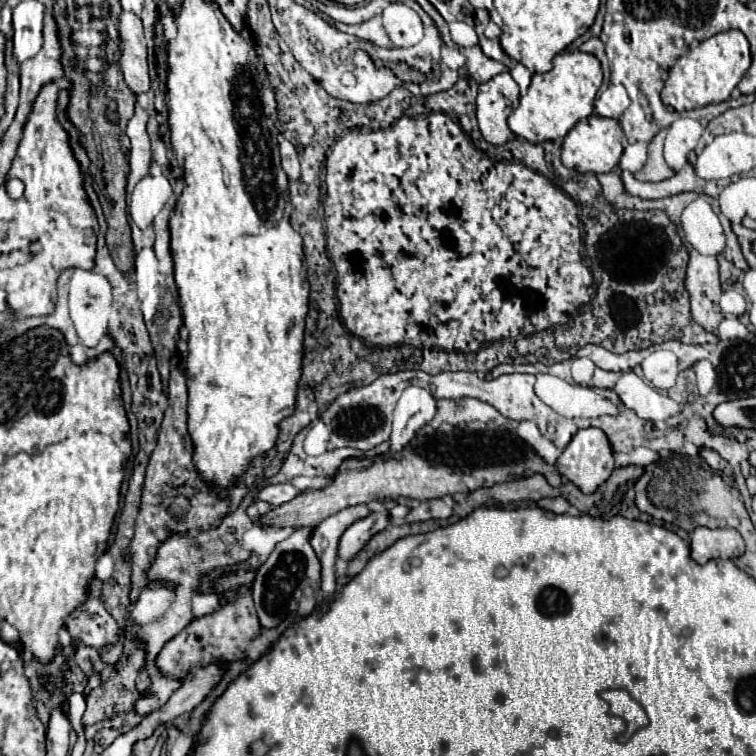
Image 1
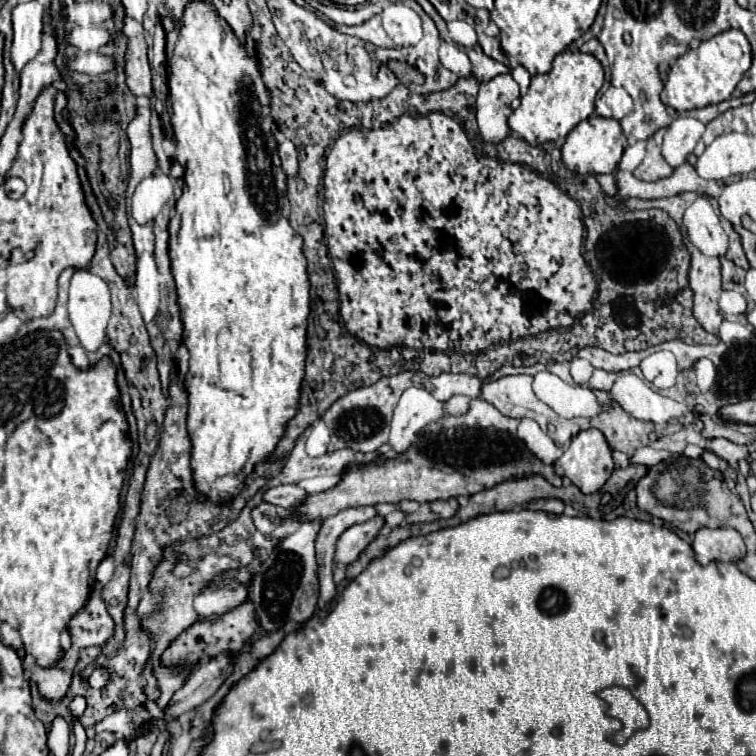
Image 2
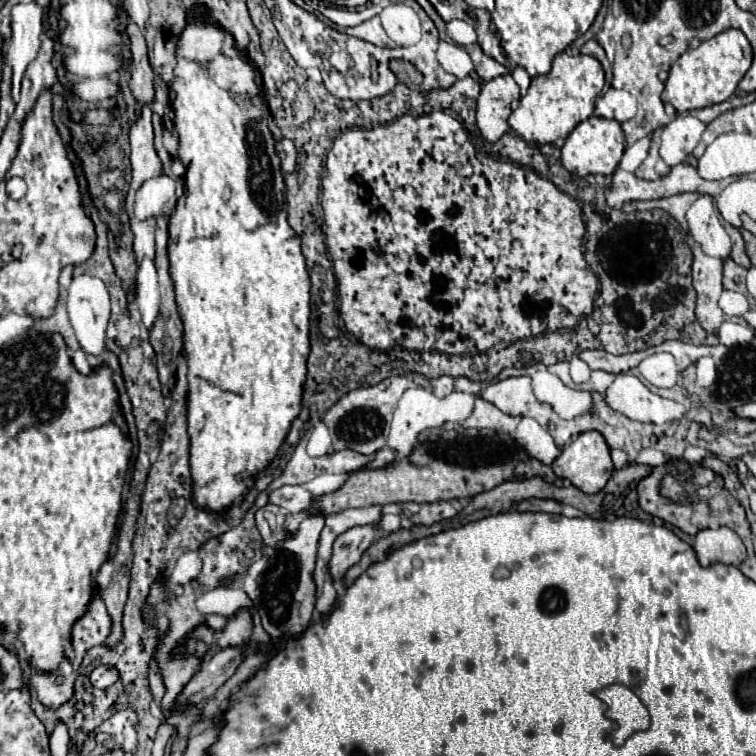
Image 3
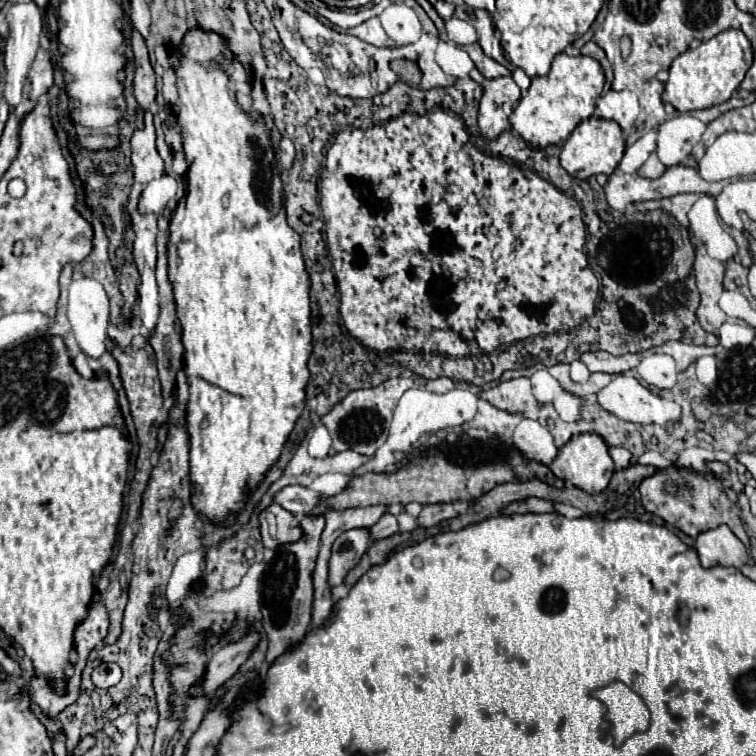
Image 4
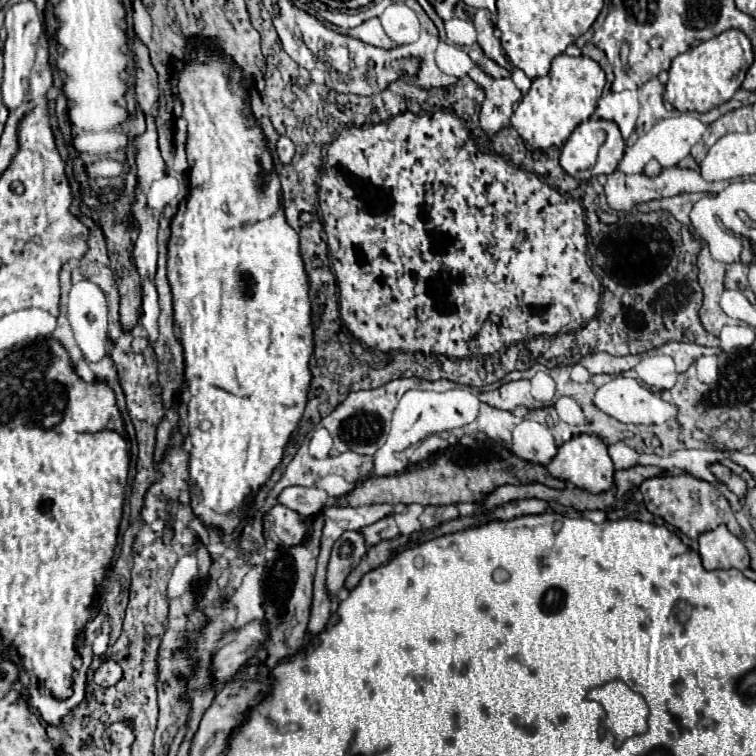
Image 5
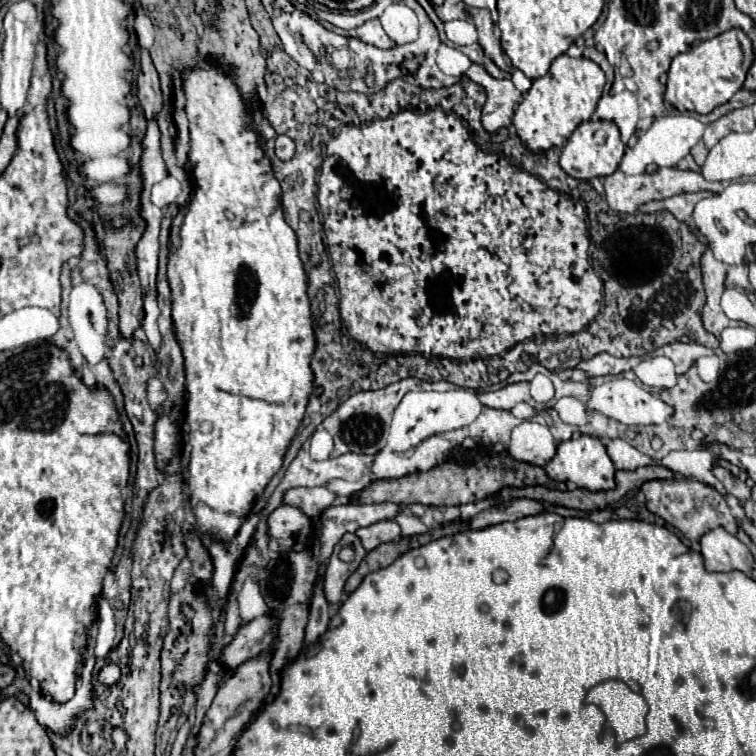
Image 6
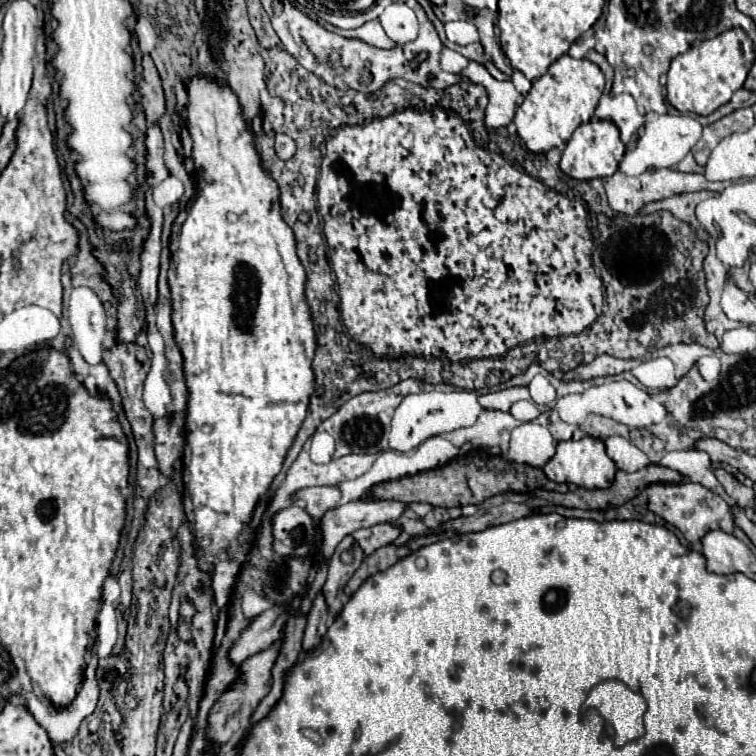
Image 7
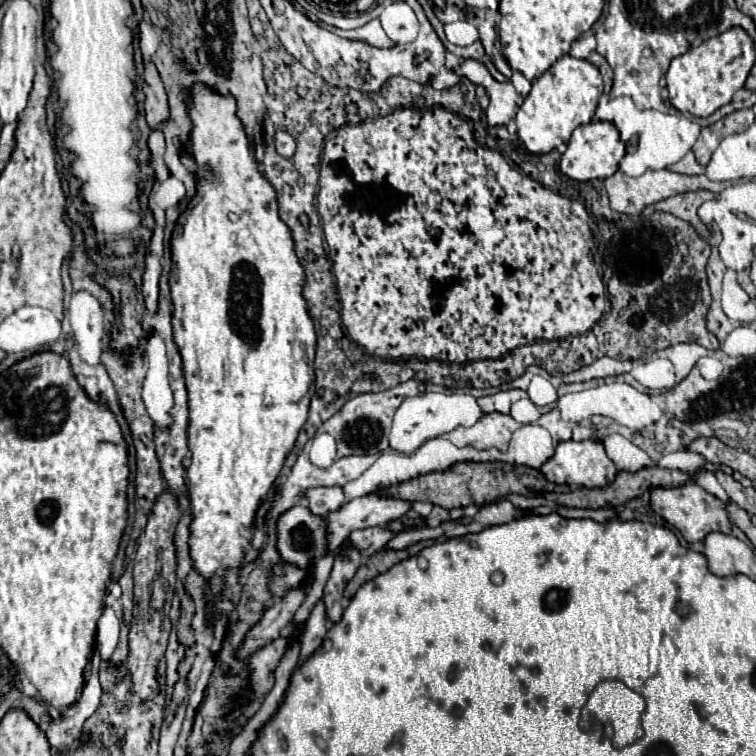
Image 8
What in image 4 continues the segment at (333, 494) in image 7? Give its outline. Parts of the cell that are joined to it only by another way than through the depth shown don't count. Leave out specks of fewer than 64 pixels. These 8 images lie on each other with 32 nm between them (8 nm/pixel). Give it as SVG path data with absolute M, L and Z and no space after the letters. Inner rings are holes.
M284 486L274 494L274 504L280 504L292 514L312 514L312 510L320 506L320 500L324 500L324 496L306 486Z

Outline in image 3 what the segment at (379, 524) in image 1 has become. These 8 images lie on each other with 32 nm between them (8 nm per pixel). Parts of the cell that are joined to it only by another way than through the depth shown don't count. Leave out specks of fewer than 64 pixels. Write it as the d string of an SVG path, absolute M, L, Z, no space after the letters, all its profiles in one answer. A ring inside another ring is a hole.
M364 524L364 526L354 526L340 534L334 542L334 554L330 562L330 572L332 576L346 572L350 566L354 566L364 550L378 538L378 528L376 524Z

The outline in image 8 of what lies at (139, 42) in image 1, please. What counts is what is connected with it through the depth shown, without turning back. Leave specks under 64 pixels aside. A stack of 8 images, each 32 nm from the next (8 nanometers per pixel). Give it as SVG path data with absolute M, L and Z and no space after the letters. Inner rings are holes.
M144 62L144 74L142 74L142 92L146 96L144 110L146 120L152 128L160 128L160 124L168 118L168 100L162 86L162 80L158 76L158 70L152 62Z

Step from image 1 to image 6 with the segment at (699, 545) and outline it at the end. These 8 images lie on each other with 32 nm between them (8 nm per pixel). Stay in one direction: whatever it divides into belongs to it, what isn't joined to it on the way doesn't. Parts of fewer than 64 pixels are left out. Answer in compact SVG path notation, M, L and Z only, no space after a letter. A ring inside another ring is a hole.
M722 526L706 532L700 538L700 554L708 572L730 572L740 570L750 574L754 568L754 558L750 550Z

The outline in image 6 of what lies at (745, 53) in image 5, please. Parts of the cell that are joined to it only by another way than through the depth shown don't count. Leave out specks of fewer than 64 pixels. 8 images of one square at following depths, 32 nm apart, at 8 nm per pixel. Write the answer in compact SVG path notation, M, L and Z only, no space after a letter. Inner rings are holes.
M738 28L722 32L720 36L700 42L696 48L678 54L672 60L664 98L680 112L690 110L698 114L708 114L716 106L728 102L734 96L734 92L742 88L742 82L752 62L754 62L754 50L750 38Z

